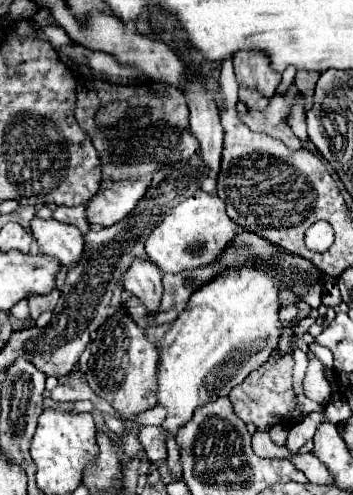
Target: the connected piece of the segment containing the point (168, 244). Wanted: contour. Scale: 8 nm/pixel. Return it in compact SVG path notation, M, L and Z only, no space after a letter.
M198 189L152 231L146 239L146 253L162 273L180 273L214 263L238 233L240 227L226 215L224 201L218 195Z

